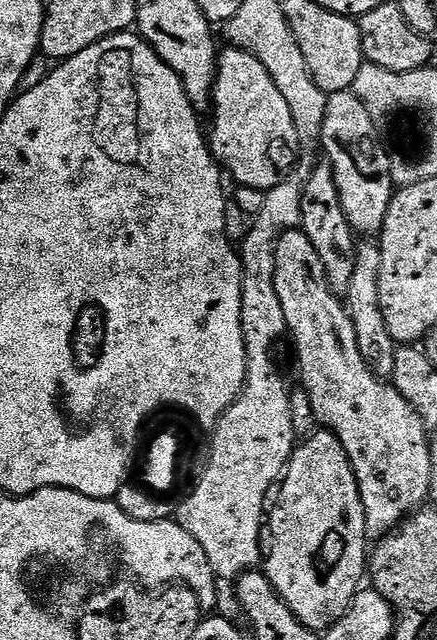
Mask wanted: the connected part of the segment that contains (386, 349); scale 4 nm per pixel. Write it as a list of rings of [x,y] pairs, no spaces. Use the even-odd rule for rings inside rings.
[[[358,242],[355,274],[351,277],[351,289],[343,299],[349,308],[351,325],[355,325],[355,341],[359,341],[359,353],[363,353],[363,361],[367,361],[371,373],[389,381],[395,373],[395,353],[399,345],[391,333],[387,333],[387,317],[383,317],[383,305],[379,305],[379,269],[383,269],[380,242]]]

